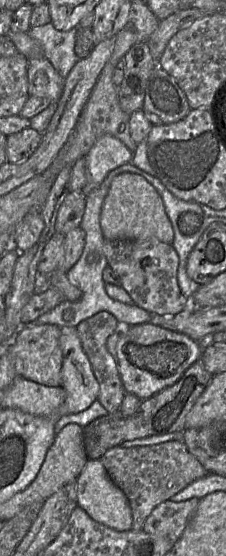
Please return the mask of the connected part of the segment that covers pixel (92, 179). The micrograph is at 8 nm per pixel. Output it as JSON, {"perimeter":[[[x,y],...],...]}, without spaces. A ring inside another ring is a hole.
{"perimeter":[[[110,134],[101,136],[91,147],[86,158],[86,185],[84,194],[99,187],[110,171],[131,162],[133,152]]]}

